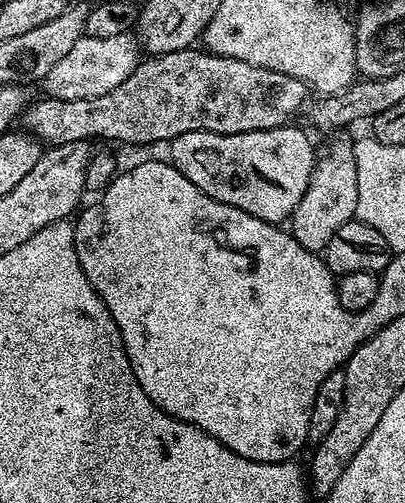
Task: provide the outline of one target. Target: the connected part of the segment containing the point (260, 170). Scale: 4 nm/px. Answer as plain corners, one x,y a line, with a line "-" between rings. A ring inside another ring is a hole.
289,124
265,131
245,131
241,135
185,131
185,135
177,135
169,143
169,161
177,171
181,171
181,175
185,175
185,179
189,179
189,183
193,183
193,187
205,191
205,195
221,203
229,203
241,211
249,211
249,215
262,221
283,223
290,218
297,203
301,203
301,197
311,182
317,156
316,146
311,146
310,139
295,128
294,124

